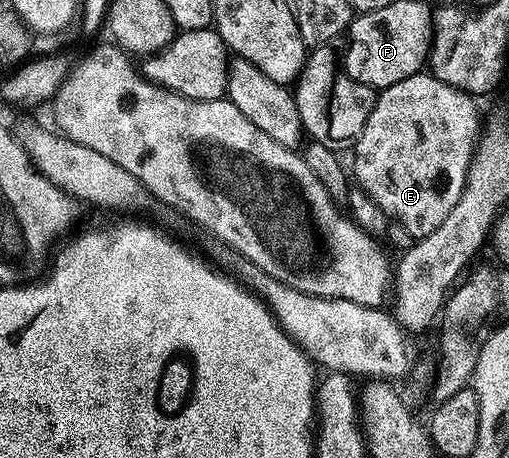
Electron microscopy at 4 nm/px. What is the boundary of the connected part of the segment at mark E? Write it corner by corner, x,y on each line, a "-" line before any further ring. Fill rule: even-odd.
429,72
413,74
408,80
400,80
400,84
392,84
387,90
381,91
374,99
374,107
368,116
368,124
364,124
364,132
360,132
357,142
352,147
354,154
354,170
352,166
352,178
358,186
375,202
377,209
385,214
387,219
402,222
402,226
411,234
411,239
417,240
436,232
440,224
444,224
444,216
456,208
456,200
460,200
460,192
466,183
466,173
470,167
470,157
474,154
475,143
480,133
480,118
478,122
478,110
474,107
475,99
466,91
460,90
448,83
441,82

